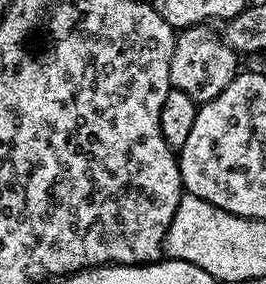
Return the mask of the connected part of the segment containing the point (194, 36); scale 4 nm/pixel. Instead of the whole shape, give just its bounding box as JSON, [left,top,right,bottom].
[170,23,239,103]

